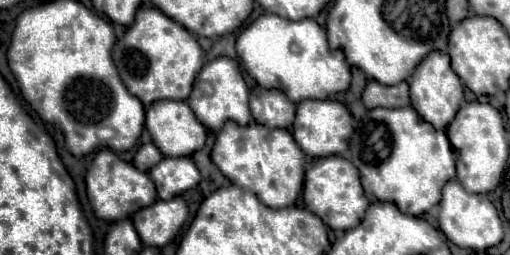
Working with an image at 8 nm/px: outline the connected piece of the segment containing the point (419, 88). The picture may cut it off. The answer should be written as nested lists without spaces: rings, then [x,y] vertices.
[[[430,51],[420,61],[420,65],[416,67],[416,71],[412,73],[412,79],[410,79],[412,107],[426,123],[430,123],[438,131],[444,131],[448,127],[448,123],[454,119],[456,111],[460,109],[462,99],[464,99],[464,87],[462,87],[460,77],[450,69],[450,57],[442,51]]]

